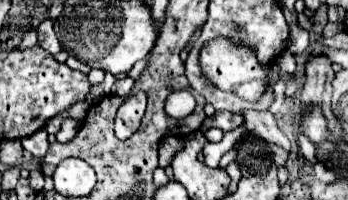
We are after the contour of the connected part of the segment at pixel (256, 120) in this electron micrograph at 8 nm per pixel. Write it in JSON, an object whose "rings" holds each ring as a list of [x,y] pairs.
{"rings":[[[246,111],[244,117],[246,117],[246,127],[254,129],[260,135],[260,139],[264,139],[268,143],[274,143],[274,145],[280,145],[288,153],[292,151],[290,139],[278,127],[278,123],[276,123],[272,113],[268,113],[268,111]]]}

